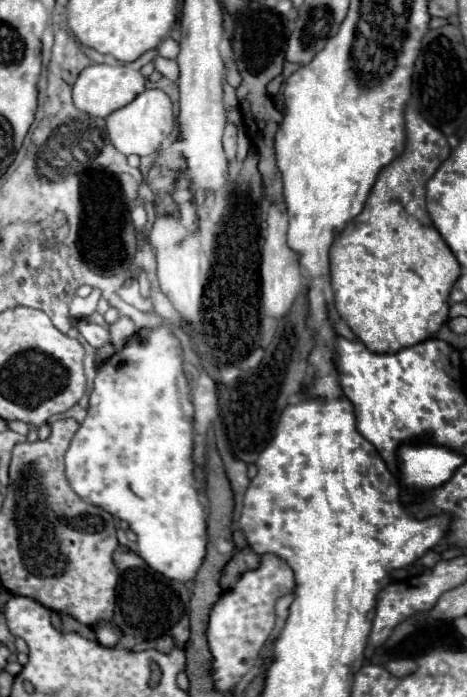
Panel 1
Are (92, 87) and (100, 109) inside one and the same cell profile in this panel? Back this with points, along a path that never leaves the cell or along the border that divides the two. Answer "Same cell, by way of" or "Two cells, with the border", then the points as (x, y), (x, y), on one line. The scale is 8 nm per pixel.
Same cell, by way of (100, 98)

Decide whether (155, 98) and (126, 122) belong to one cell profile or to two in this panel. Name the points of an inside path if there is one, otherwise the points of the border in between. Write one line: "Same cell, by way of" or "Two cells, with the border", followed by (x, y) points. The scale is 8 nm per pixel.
Same cell, by way of (141, 123)

